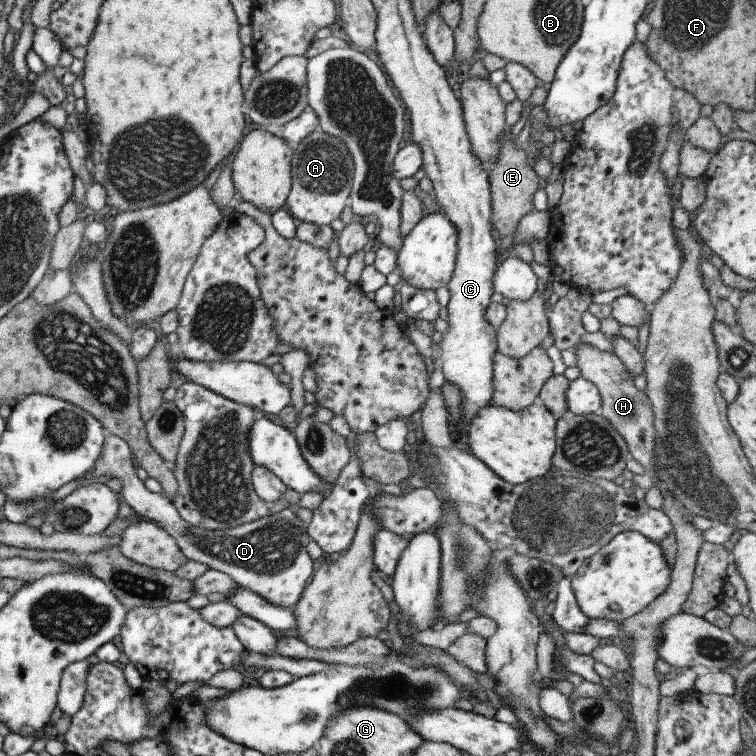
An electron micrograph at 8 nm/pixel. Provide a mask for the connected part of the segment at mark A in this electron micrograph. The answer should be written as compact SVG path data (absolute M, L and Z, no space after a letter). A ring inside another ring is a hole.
M317 128L292 149L290 169L292 183L285 209L296 221L331 224L348 204L352 185L353 162L345 144Z

